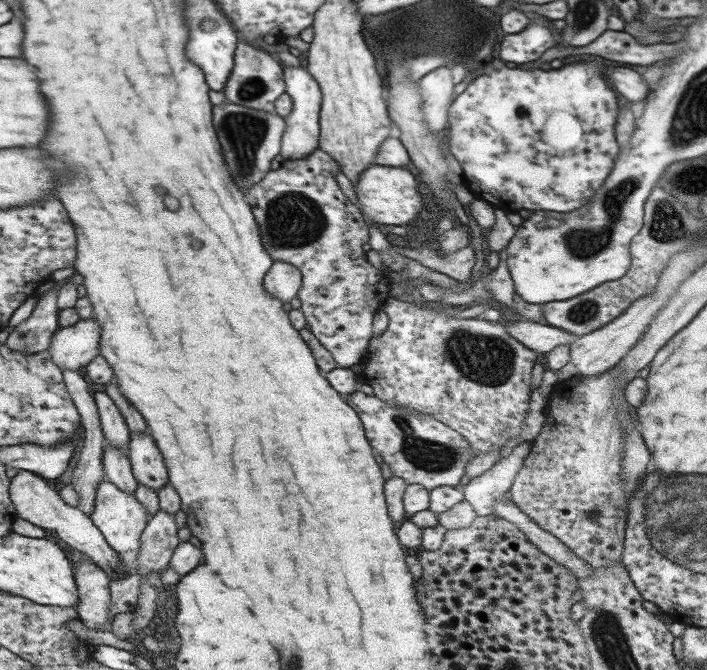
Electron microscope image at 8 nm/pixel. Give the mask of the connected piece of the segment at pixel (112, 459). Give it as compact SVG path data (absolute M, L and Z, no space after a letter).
M106 444L105 467L108 480L114 481L121 489L129 493L136 493L140 480L134 472L133 462L122 448Z

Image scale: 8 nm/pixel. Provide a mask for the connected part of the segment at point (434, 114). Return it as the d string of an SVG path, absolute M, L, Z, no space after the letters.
M454 66L437 68L419 79L423 96L422 114L433 131L440 132L444 128L449 128L450 108L455 102L452 98L455 82L450 68Z

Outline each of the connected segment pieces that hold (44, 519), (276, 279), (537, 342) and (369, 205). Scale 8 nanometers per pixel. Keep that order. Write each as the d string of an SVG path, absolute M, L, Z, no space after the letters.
M22 470L13 478L12 496L18 509L18 516L40 526L42 529L55 530L68 545L90 555L111 576L112 580L120 580L130 575L130 570L123 563L121 554L109 543L107 536L95 523L92 515L80 507L71 505L62 496L61 491L50 486L46 477L29 470Z
M273 261L271 271L266 277L266 288L278 300L290 302L292 298L296 298L298 290L301 290L300 284L303 284L303 277L293 264Z
M521 319L522 322L506 322L507 331L512 333L523 345L534 349L536 352L544 354L554 350L561 344L571 345L576 336L567 330L542 323L527 321Z
M373 163L358 178L354 190L364 216L370 216L372 222L407 226L422 210L422 196L418 192L418 184L407 169Z

